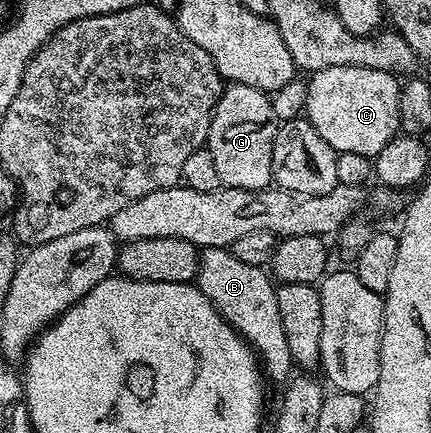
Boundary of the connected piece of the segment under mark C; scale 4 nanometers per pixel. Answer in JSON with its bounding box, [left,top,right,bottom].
[304,65,401,158]

